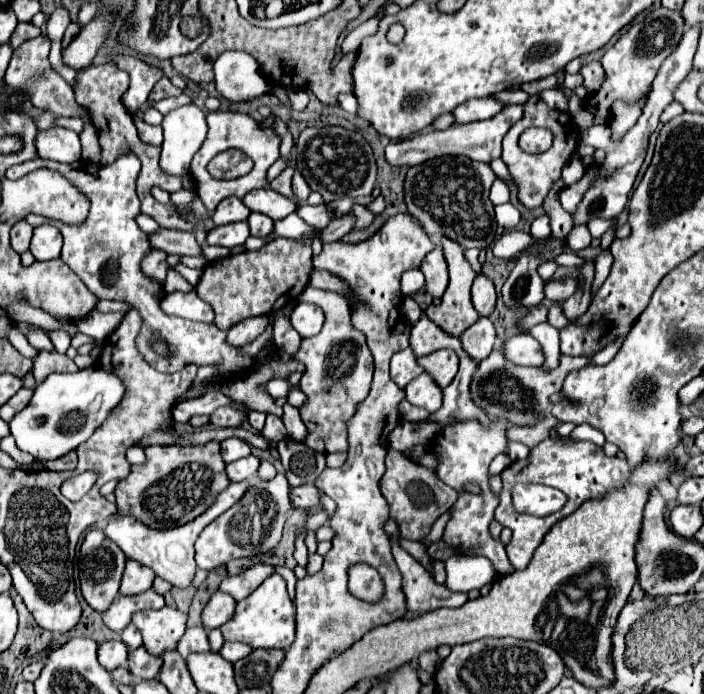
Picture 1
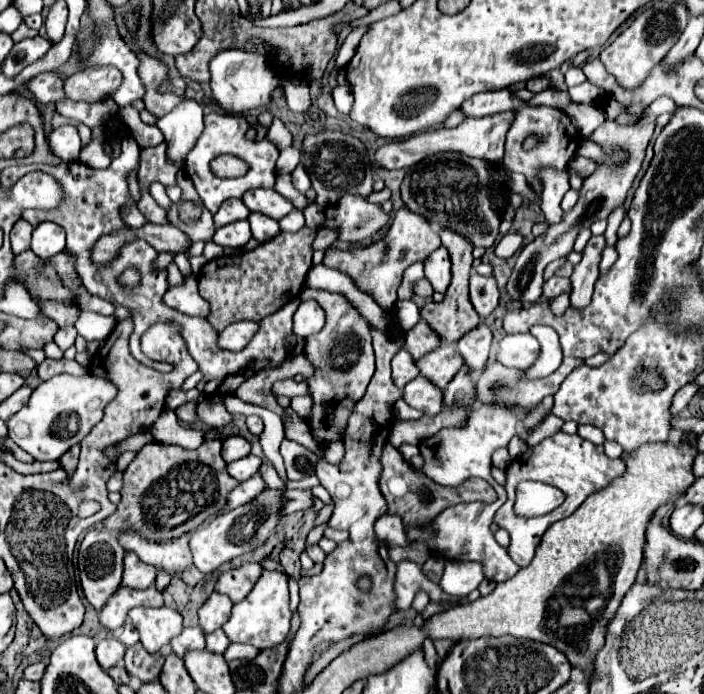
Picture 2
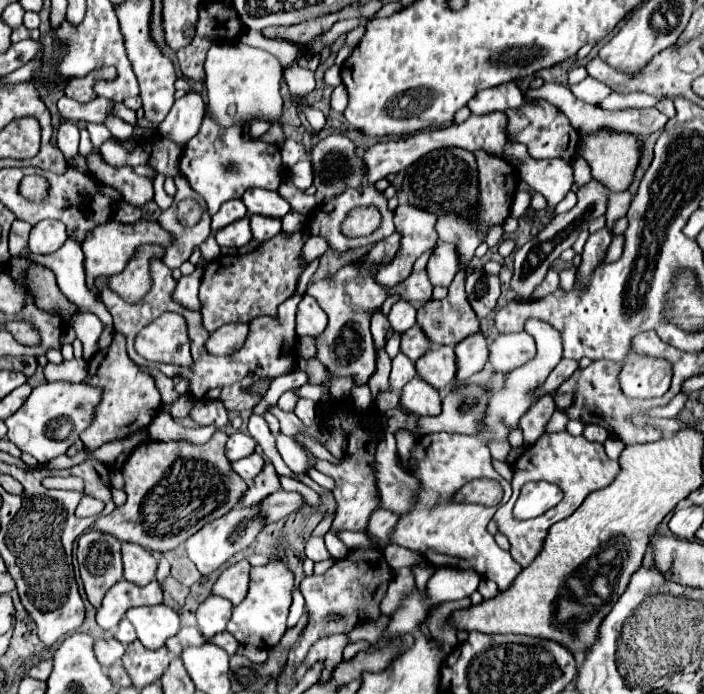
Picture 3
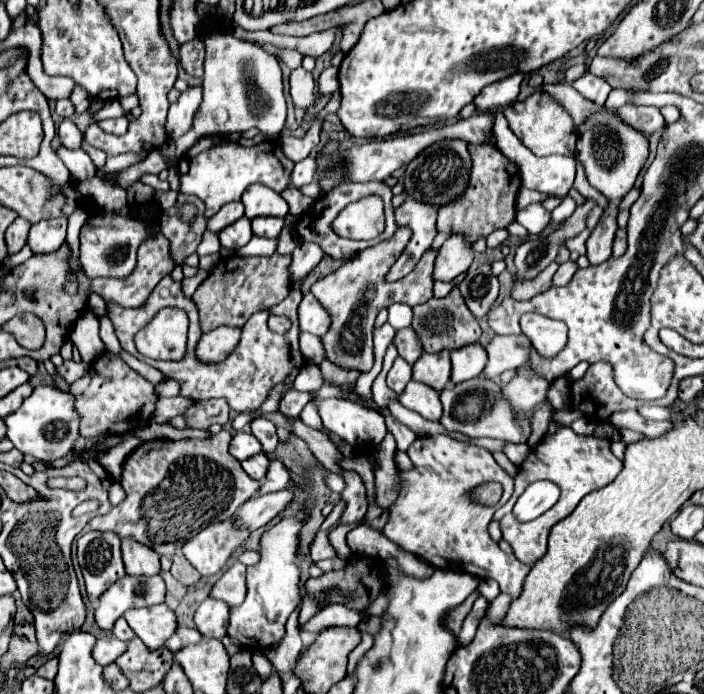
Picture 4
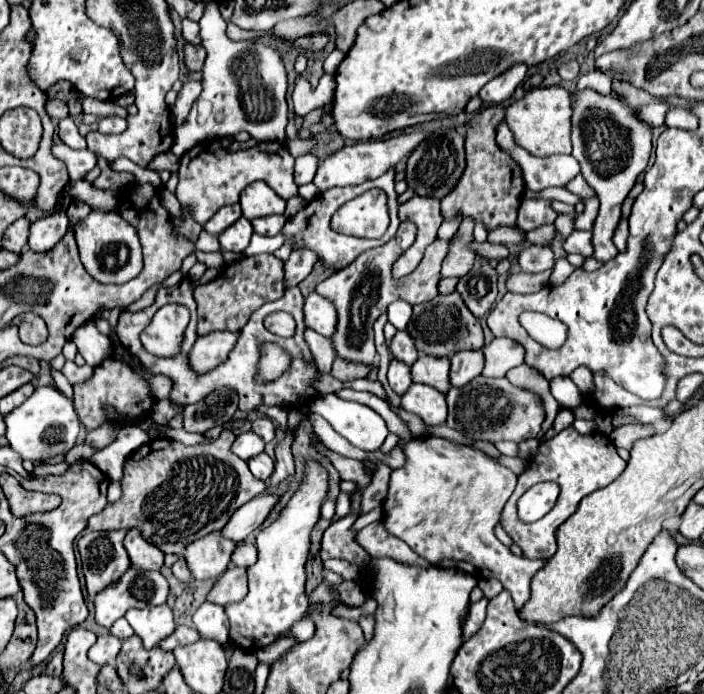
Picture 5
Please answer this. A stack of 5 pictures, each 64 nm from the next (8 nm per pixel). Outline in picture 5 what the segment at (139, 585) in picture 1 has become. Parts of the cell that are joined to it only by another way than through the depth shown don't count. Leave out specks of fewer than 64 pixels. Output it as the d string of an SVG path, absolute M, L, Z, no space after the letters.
M134 528L126 534L124 538L124 546L130 554L132 566L142 568L142 570L160 570L164 564L164 552L160 552L160 548L156 548L154 544L148 544L142 536L140 530Z

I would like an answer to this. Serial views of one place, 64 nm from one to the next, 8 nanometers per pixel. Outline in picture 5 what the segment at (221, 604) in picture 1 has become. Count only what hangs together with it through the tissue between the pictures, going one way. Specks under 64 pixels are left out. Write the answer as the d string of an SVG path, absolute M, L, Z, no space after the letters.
M204 602L194 612L194 626L202 638L210 638L220 644L228 642L228 618L226 618L222 606Z

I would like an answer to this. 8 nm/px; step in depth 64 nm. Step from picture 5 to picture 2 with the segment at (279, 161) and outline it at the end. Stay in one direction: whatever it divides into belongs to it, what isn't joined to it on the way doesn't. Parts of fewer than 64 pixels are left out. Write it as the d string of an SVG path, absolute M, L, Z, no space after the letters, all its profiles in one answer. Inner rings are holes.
M208 114L208 116L204 118L204 132L200 134L200 140L196 140L192 152L190 152L190 154L186 156L186 160L184 160L186 174L188 174L190 180L194 182L196 192L200 194L204 206L206 206L212 214L216 214L218 208L220 208L220 204L222 204L224 200L228 200L228 198L242 198L242 194L244 194L246 190L252 190L252 188L274 188L274 184L276 184L276 160L278 160L278 148L276 148L270 140L266 140L266 138L264 138L264 140L248 140L248 138L246 138L248 128L250 128L250 124L246 122L244 116ZM220 154L232 154L232 156L244 160L244 162L248 164L248 172L246 172L244 176L240 176L240 178L218 178L218 176L214 176L214 172L212 172L212 168L210 168L210 162L212 162L214 158L218 158Z

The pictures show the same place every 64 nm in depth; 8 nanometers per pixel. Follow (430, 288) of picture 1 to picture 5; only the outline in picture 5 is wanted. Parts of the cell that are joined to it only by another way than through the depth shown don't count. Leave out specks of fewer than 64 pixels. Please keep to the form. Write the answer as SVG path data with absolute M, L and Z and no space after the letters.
M470 218L460 224L460 232L458 232L452 248L448 250L448 256L442 262L442 278L448 278L448 276L462 278L470 272L474 258L476 258L476 254L468 248L472 228L474 228L474 220L470 220Z

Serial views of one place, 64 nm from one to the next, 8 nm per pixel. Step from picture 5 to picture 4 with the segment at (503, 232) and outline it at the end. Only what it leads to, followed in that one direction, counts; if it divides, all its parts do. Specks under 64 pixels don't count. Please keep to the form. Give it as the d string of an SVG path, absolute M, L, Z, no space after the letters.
M506 229L495 230L486 238L486 244L488 244L488 248L502 246L502 242L504 242L508 236L510 236L510 234L508 234L508 230Z

